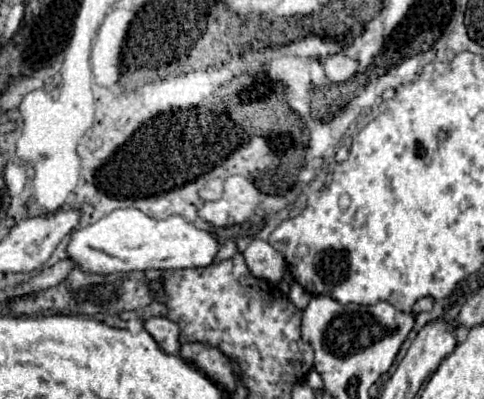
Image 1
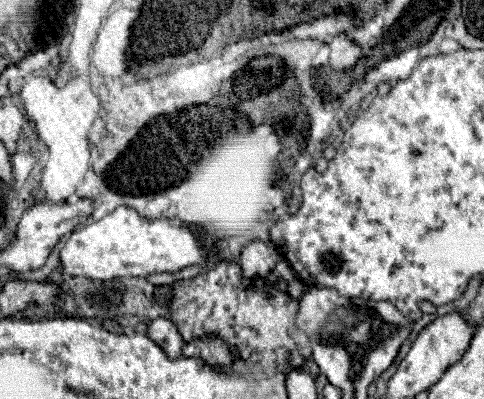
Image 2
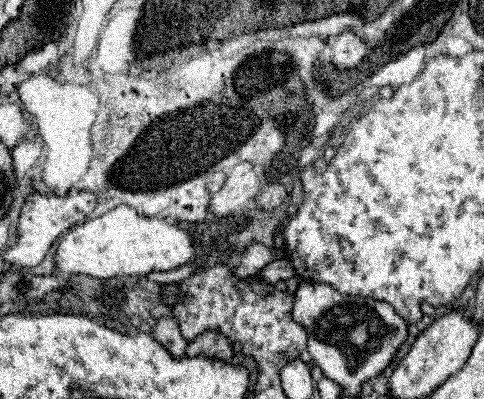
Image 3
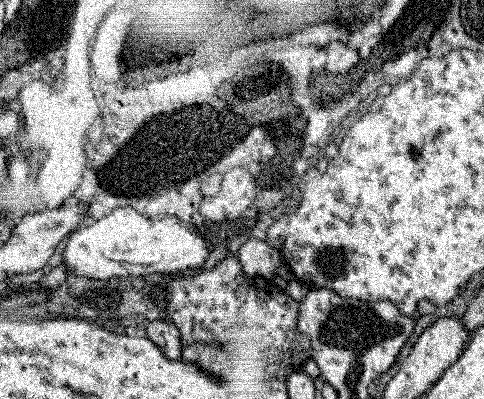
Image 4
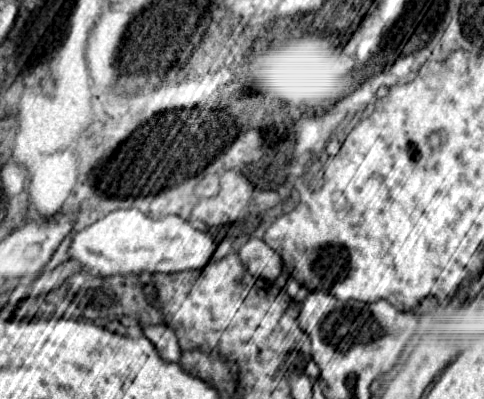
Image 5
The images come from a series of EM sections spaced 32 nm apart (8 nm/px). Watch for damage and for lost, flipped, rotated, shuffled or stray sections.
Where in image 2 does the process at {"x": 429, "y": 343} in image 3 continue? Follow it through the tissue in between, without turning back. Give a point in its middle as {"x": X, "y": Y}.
{"x": 442, "y": 344}

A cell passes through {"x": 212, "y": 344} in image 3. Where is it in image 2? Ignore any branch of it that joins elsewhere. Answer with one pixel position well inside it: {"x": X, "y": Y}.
{"x": 214, "y": 352}

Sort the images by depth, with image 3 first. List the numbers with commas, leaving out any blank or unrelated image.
3, 2, 4, 1, 5

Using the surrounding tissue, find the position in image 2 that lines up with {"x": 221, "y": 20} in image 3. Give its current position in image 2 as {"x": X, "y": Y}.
{"x": 220, "y": 21}

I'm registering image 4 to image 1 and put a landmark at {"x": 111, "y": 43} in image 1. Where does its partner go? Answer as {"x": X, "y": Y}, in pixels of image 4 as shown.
{"x": 109, "y": 43}

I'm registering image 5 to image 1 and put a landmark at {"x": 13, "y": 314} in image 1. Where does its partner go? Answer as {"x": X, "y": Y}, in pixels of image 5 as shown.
{"x": 15, "y": 317}

